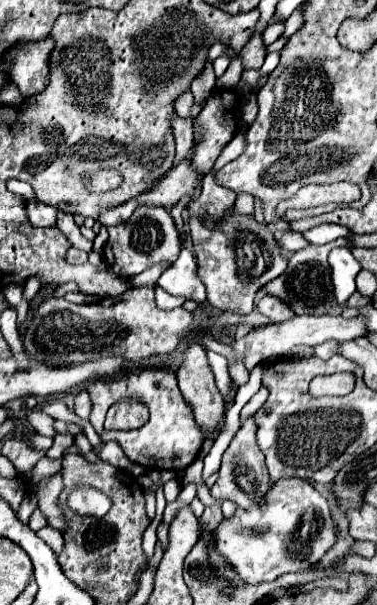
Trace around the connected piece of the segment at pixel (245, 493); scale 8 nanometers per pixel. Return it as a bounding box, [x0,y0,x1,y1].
[210,419,272,509]

